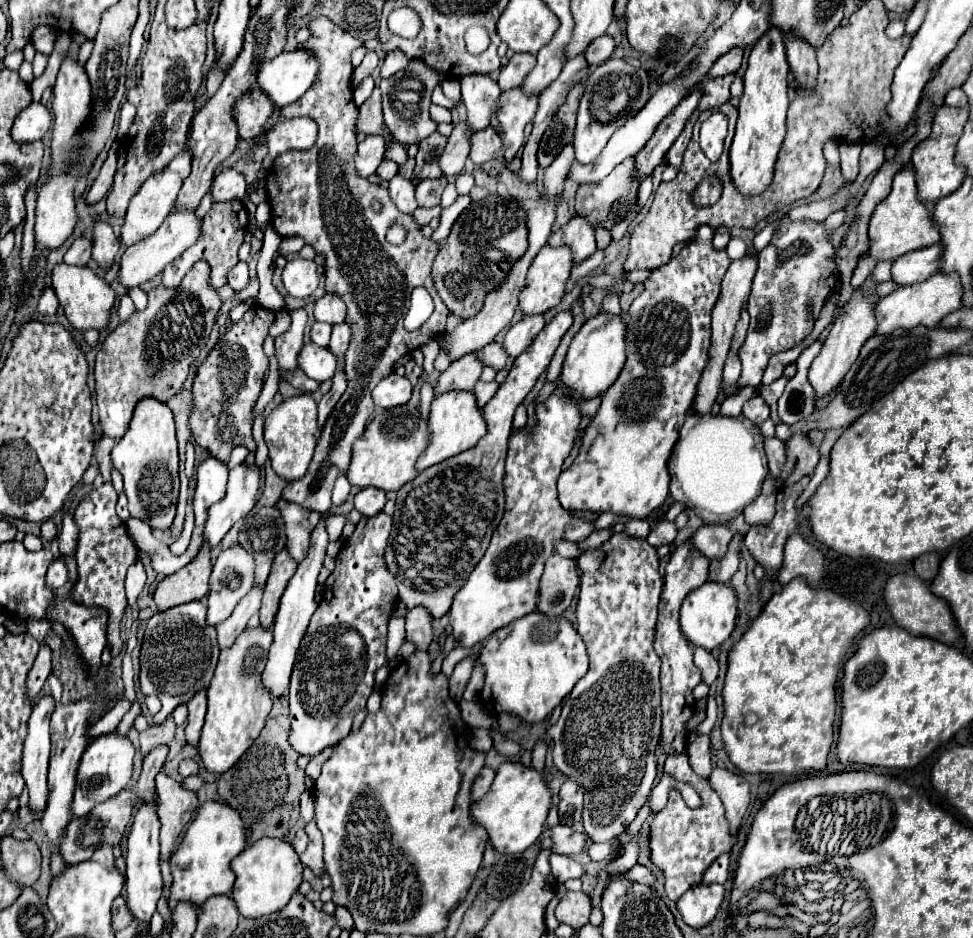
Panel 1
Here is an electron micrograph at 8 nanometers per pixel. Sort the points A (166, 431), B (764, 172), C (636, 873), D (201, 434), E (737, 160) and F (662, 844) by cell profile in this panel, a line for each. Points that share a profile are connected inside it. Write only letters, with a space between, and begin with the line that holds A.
A
B E
C
D
F

